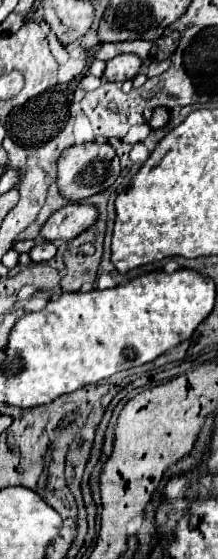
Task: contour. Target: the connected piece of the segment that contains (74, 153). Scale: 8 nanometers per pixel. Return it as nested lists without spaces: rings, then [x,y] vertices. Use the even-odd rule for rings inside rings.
[[[91,141],[91,143],[71,145],[57,159],[57,187],[61,197],[69,201],[81,201],[95,193],[101,193],[107,187],[111,187],[117,177],[119,177],[119,157],[111,147],[111,143]]]

